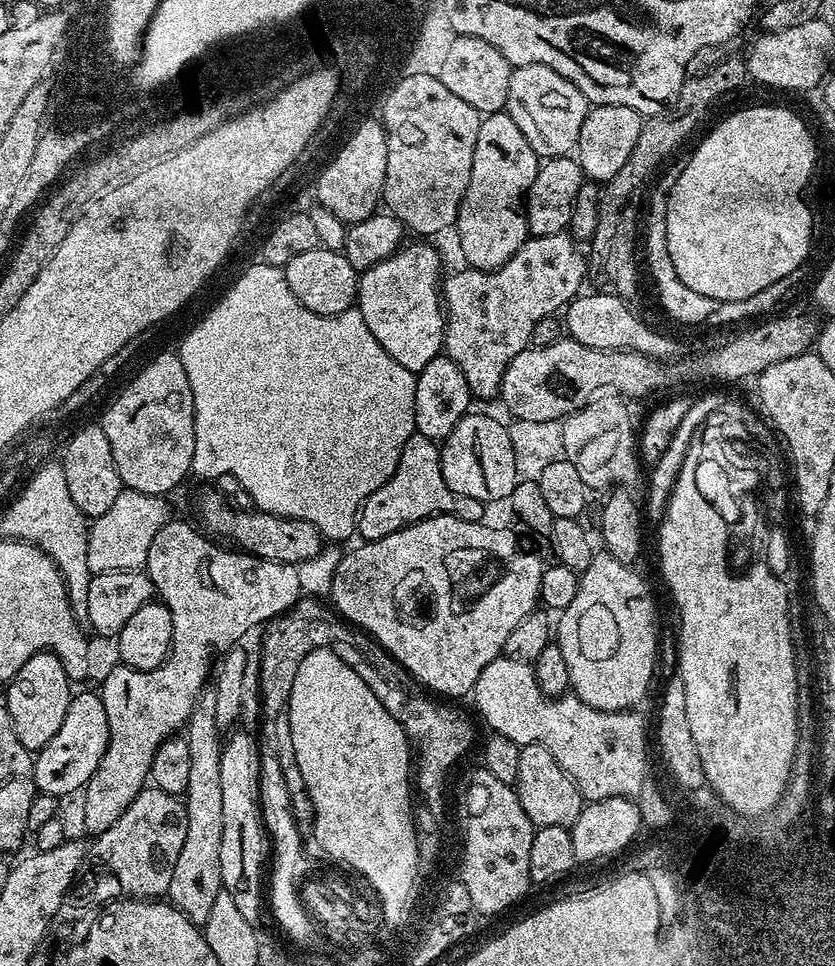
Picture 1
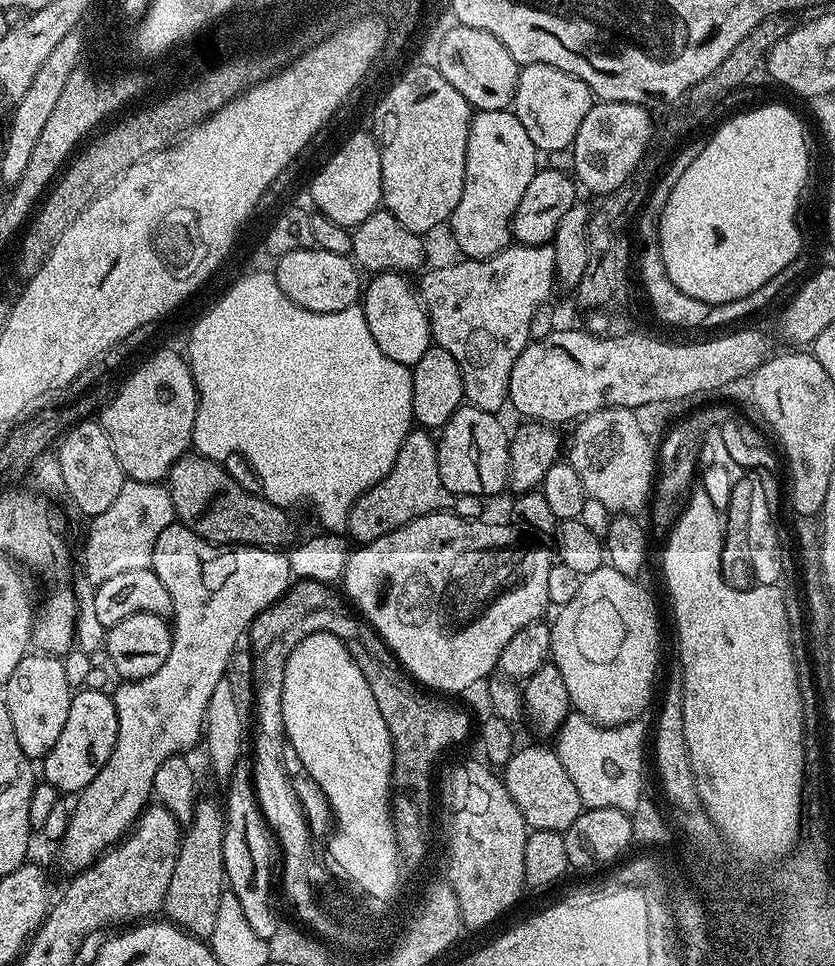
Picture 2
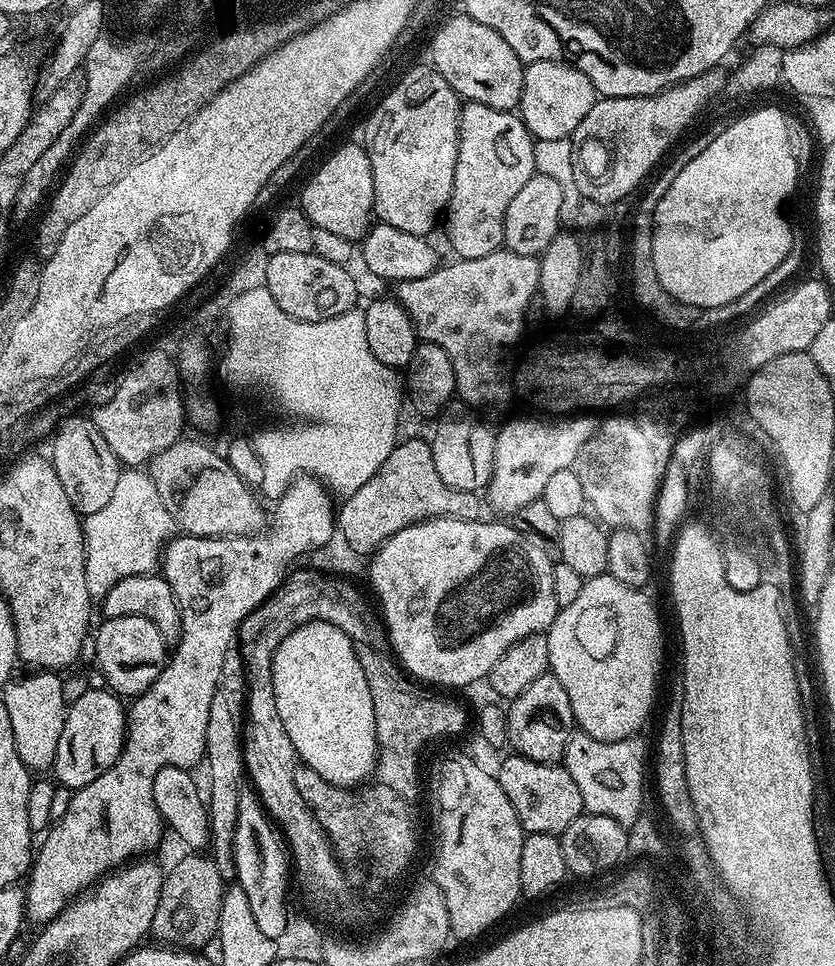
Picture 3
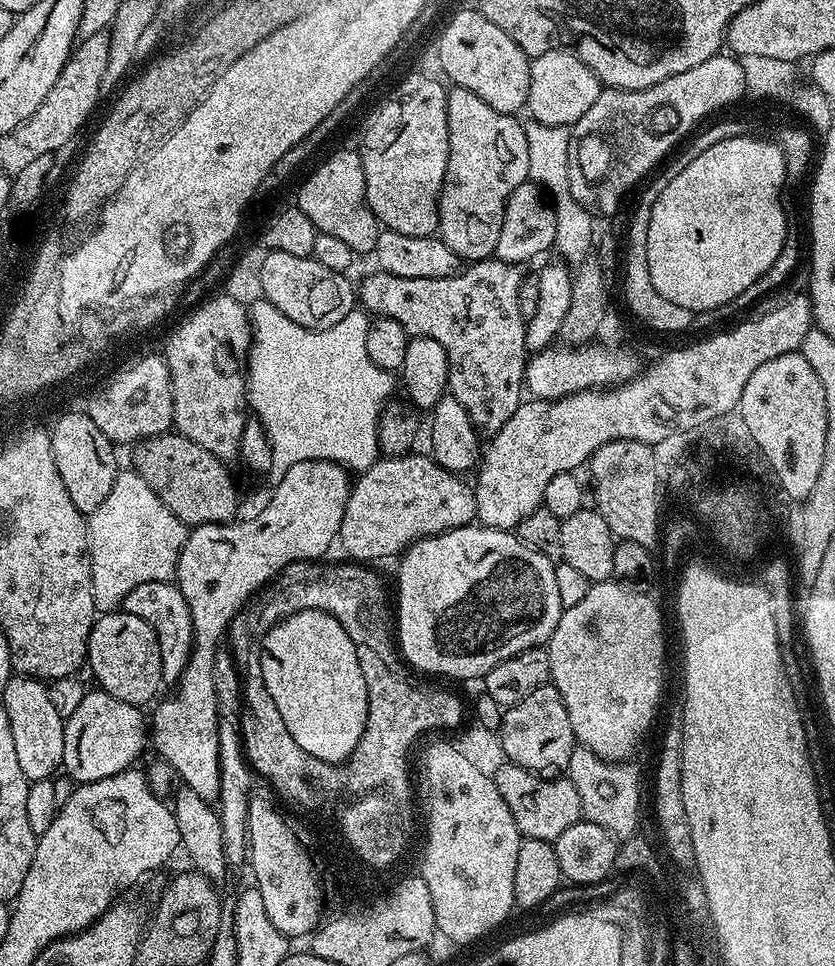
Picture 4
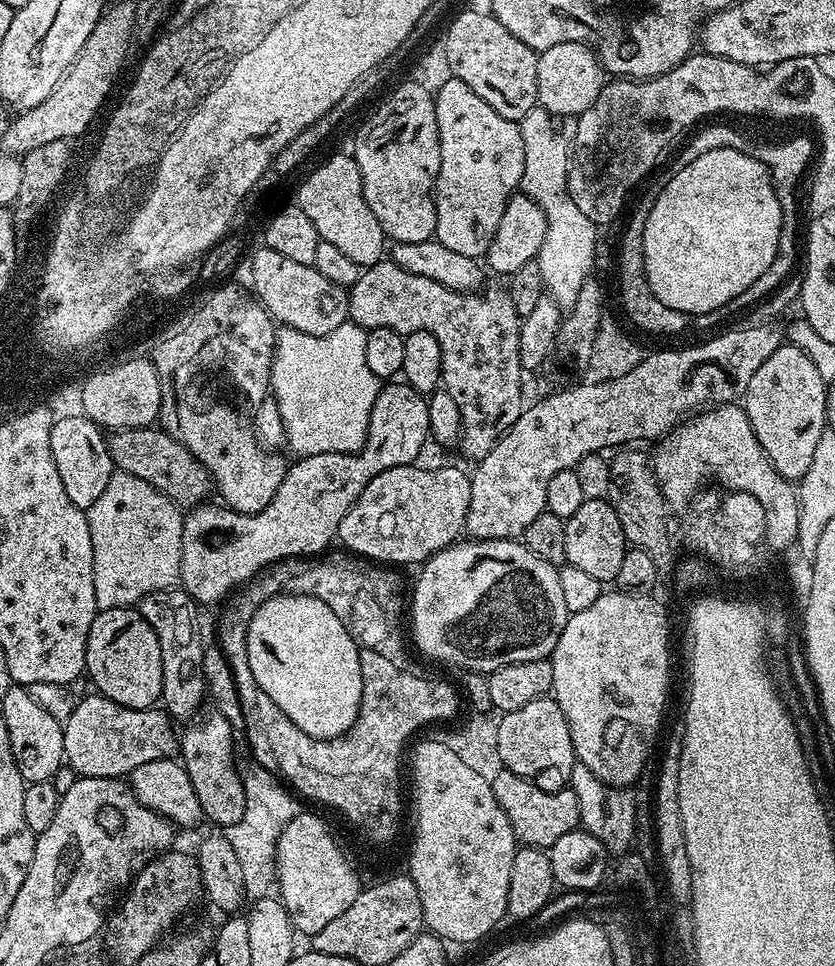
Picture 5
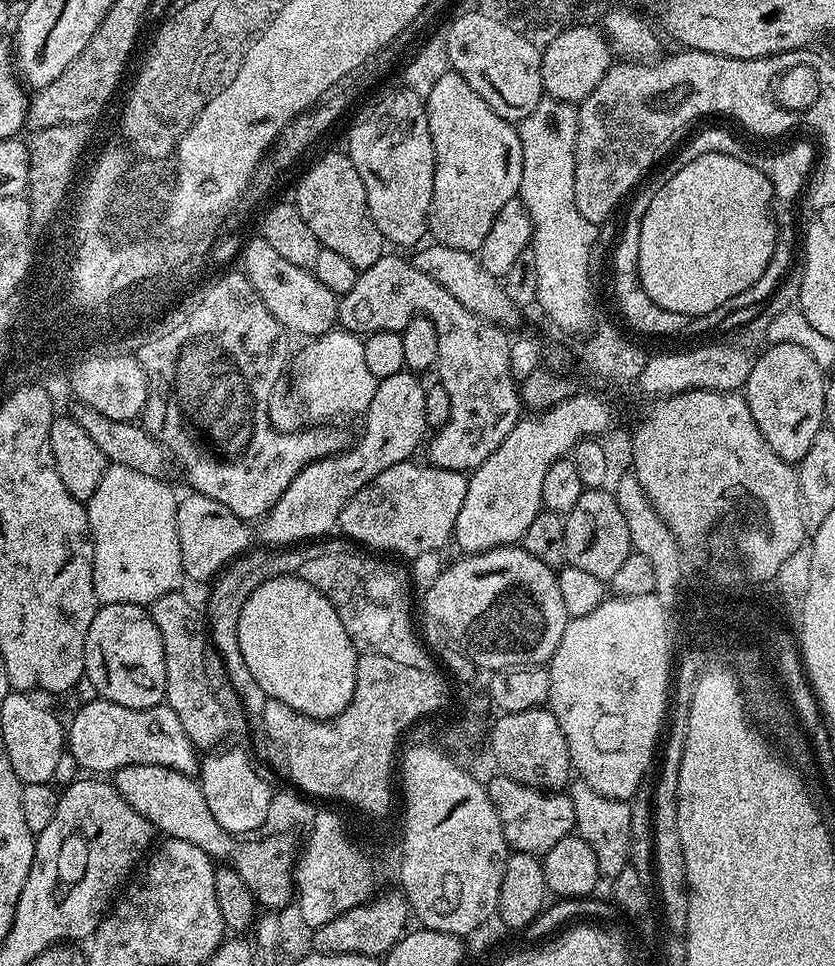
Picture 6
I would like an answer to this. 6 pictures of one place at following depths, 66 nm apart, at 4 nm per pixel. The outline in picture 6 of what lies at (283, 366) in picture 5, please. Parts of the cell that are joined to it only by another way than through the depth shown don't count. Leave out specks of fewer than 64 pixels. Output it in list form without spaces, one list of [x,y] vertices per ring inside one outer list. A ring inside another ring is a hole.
[[[333,330],[317,336],[305,352],[295,353],[296,396],[304,403],[309,421],[336,422],[339,416],[359,417],[370,406],[378,383],[366,367],[364,342],[352,332]]]

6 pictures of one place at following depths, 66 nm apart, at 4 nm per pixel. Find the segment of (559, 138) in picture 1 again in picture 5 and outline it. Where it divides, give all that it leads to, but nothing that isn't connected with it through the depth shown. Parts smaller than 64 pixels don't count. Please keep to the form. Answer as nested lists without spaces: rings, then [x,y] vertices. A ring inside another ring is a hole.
[[[558,42],[550,46],[546,51],[539,53],[536,57],[538,62],[538,94],[536,103],[539,107],[545,108],[550,114],[559,116],[582,115],[587,108],[594,106],[598,94],[604,88],[606,83],[606,73],[600,66],[600,60],[591,48],[579,42]]]

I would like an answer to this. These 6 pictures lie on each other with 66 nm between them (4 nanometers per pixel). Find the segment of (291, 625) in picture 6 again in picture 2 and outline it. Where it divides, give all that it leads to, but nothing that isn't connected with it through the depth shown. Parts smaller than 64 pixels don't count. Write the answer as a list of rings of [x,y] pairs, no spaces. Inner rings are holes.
[[[315,632],[292,647],[284,671],[282,700],[278,704],[278,711],[284,723],[291,755],[300,759],[309,778],[328,799],[327,807],[331,814],[339,817],[339,831],[332,844],[336,860],[364,887],[372,889],[378,896],[388,896],[396,880],[396,849],[399,848],[393,824],[392,763],[396,750],[386,720],[374,698],[374,691],[370,690],[358,663],[352,660],[345,641],[329,632]]]

